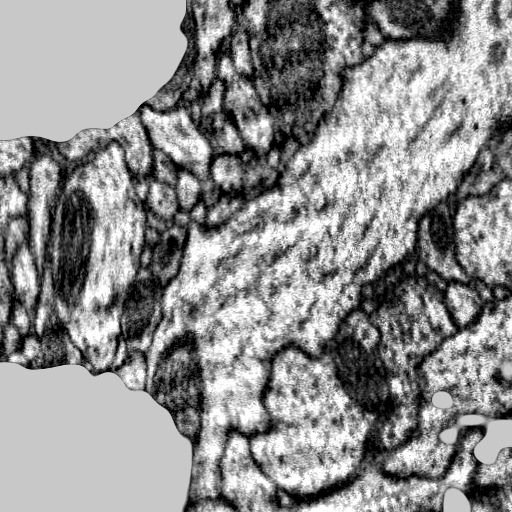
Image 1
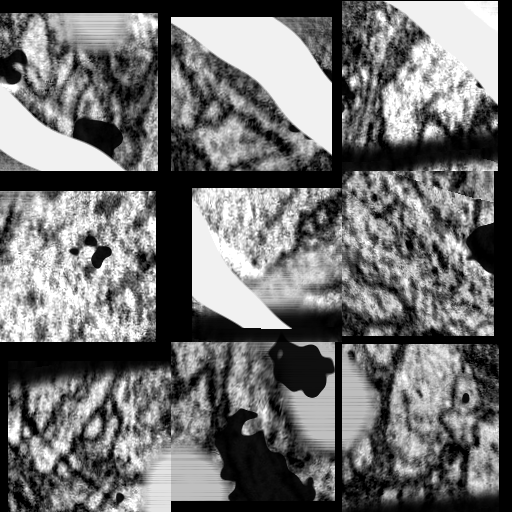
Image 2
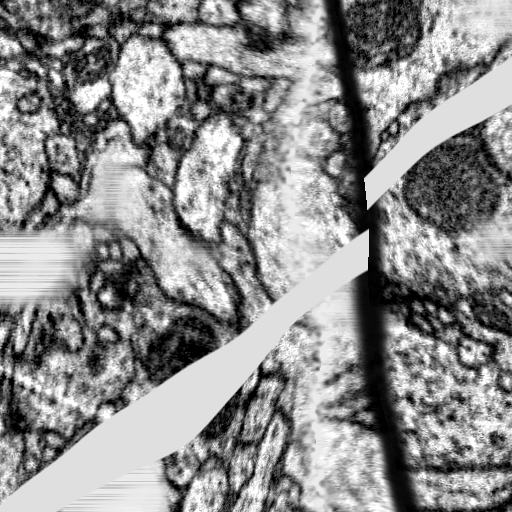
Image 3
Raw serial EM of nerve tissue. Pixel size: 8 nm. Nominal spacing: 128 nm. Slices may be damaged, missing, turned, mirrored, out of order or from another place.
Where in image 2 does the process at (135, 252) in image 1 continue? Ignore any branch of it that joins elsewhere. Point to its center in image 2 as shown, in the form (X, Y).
(420, 391)

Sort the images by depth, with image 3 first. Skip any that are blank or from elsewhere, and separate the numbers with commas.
3, 2, 1

